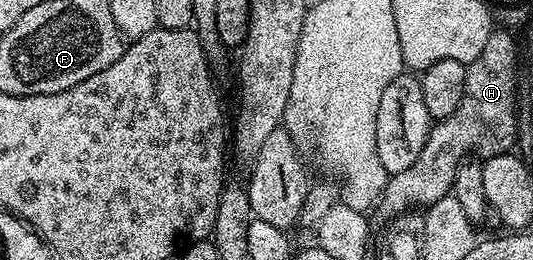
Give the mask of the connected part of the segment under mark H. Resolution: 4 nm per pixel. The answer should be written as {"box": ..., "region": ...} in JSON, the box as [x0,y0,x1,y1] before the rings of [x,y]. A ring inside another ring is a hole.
{"box":[378,30,517,217],"region":[[[493,30],[482,53],[477,59],[467,64],[466,89],[458,109],[450,113],[450,117],[433,122],[432,129],[426,137],[426,145],[422,145],[422,153],[418,153],[418,161],[410,165],[410,169],[402,169],[402,173],[391,176],[378,200],[378,208],[387,217],[395,217],[411,212],[413,209],[427,208],[434,201],[452,190],[454,173],[458,173],[461,163],[469,157],[476,156],[481,160],[495,155],[507,155],[517,146],[517,92],[516,85],[516,43],[508,31]]]}

